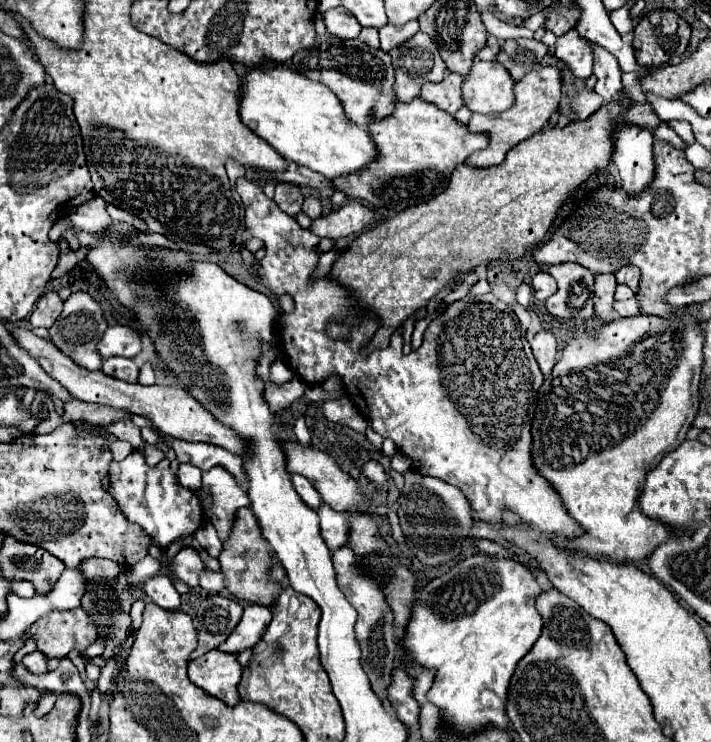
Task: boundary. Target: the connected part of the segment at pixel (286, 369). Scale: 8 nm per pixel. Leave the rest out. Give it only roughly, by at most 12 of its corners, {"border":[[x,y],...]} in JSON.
{"border":[[281,359],[271,367],[271,381],[285,383],[293,371]]}

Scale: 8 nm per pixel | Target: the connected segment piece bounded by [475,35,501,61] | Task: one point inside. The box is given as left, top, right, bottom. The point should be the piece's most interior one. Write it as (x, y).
(489, 52)

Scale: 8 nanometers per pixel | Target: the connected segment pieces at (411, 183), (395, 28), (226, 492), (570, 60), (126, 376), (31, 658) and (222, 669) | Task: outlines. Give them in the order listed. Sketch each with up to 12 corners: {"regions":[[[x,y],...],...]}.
{"regions":[[[423,99],[371,121],[365,171],[331,183],[403,211],[433,199],[487,135]],[[417,21],[379,29],[381,49],[397,47],[419,31]],[[221,467],[203,473],[201,491],[213,495],[203,509],[221,541],[235,515],[249,505],[247,493]],[[579,33],[557,39],[555,57],[573,77],[593,75],[593,47]],[[105,359],[101,371],[129,383],[137,381],[133,359]],[[39,651],[25,657],[25,665],[37,675],[47,671],[47,659]],[[213,649],[189,663],[189,679],[227,705],[239,701],[241,663]]]}

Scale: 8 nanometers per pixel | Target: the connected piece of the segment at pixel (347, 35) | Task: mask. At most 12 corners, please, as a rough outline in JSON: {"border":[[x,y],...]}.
{"border":[[345,7],[323,13],[327,31],[355,39],[361,25]]}

